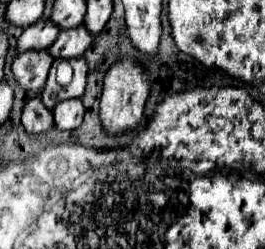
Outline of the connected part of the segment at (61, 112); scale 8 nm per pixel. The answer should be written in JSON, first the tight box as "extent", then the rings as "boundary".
{"extent":[53,99,85,131],"boundary":[[[81,99],[63,101],[53,111],[53,117],[55,117],[57,129],[61,129],[61,131],[73,131],[73,129],[81,127],[83,117],[85,117],[85,107],[83,107]]]}

